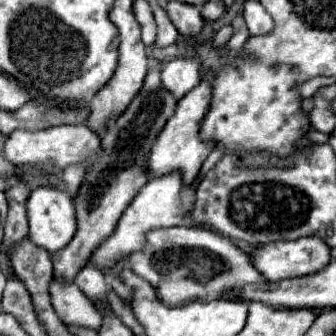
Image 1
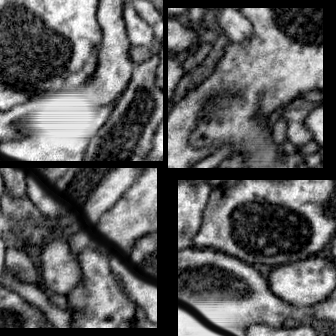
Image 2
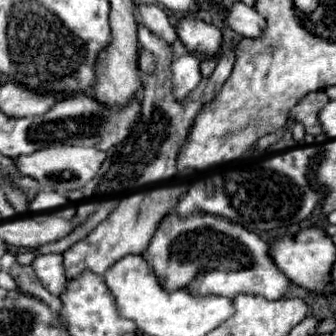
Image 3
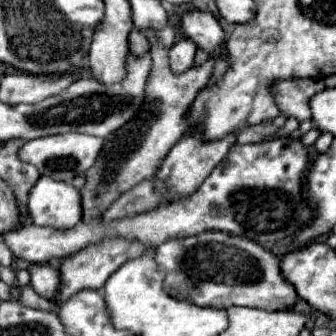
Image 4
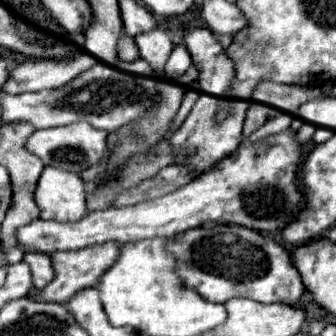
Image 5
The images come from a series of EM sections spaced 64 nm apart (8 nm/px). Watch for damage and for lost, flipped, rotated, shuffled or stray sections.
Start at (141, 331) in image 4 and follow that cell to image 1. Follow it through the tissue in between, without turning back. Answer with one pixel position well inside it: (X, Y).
(201, 324)

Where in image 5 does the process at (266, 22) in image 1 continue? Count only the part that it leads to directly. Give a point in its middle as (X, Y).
(223, 17)

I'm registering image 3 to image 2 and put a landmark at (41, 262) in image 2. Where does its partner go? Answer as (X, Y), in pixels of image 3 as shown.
(40, 269)

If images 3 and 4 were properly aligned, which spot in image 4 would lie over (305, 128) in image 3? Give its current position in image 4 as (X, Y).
(303, 118)

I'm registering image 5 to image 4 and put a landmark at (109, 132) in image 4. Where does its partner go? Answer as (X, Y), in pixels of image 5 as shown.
(112, 123)

